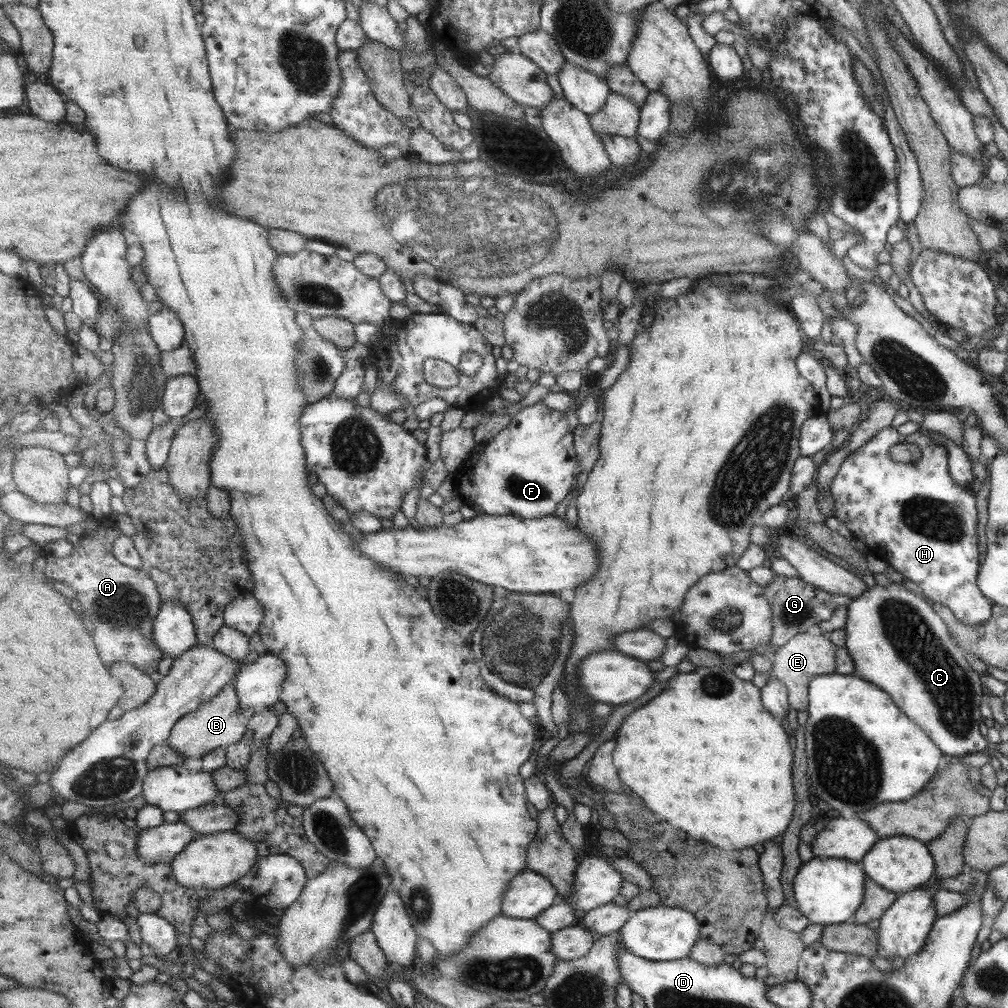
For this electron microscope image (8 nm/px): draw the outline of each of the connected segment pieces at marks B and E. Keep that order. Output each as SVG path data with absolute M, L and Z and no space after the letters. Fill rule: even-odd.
M235 684L225 686L225 689L217 697L204 702L195 712L181 718L172 728L171 736L166 744L181 756L185 756L185 759L201 758L203 760L206 754L217 748L227 748L233 743L241 742L249 728L248 725L244 726L239 722L239 713L245 713L240 707L240 701Z
M806 633L797 634L773 654L770 678L775 678L785 686L788 695L788 706L795 711L805 711L808 706L808 682L823 674L835 673L836 647L826 635L809 636Z

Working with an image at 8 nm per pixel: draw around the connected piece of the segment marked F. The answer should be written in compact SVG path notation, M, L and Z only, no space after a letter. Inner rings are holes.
M542 401L521 409L512 416L504 430L488 442L480 443L475 450L473 458L466 460L463 466L453 473L454 483L467 504L473 506L478 513L491 516L534 519L554 515L557 506L573 490L575 475L581 470L574 430L571 430L565 412L553 410Z

